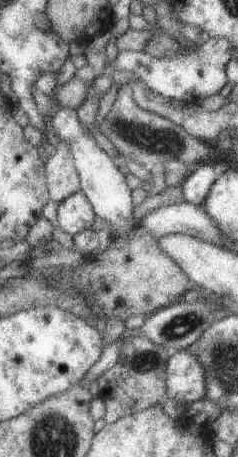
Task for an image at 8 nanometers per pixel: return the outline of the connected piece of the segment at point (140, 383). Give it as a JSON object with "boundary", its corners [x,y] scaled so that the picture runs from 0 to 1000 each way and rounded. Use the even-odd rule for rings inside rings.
{"boundary":[[[529,720],[513,726],[513,781],[412,834],[420,864],[450,882],[441,919],[454,928],[487,926],[521,912],[685,886],[710,869],[710,790],[727,766],[664,755],[626,742],[588,720]]]}

